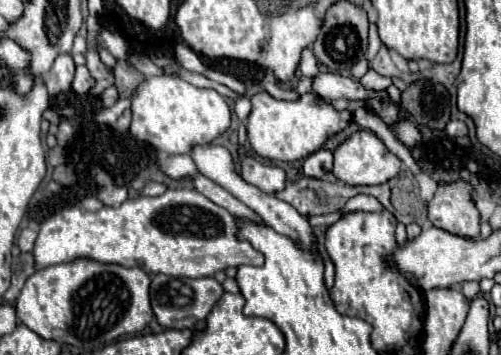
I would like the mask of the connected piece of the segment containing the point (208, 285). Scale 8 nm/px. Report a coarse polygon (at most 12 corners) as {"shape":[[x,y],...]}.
{"shape":[[155,275],[151,307],[161,327],[193,329],[223,287],[213,277]]}

